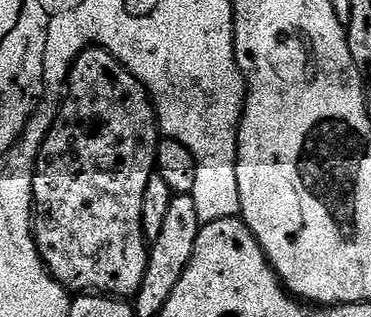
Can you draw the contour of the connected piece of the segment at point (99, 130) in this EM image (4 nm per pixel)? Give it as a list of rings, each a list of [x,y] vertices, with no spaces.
[[[95,46],[85,48],[77,54],[72,61],[72,67],[68,70],[68,82],[66,95],[56,114],[56,120],[51,130],[40,147],[40,153],[36,159],[36,169],[32,179],[32,203],[34,205],[34,231],[36,245],[40,256],[44,259],[44,265],[48,267],[49,274],[57,280],[61,286],[72,294],[96,293],[117,298],[135,297],[136,291],[142,286],[142,278],[146,278],[148,269],[148,253],[150,241],[144,237],[142,230],[142,198],[146,195],[146,182],[154,175],[156,166],[156,146],[158,143],[158,125],[156,122],[156,110],[152,107],[152,100],[138,78],[130,74],[118,63],[104,48]]]

